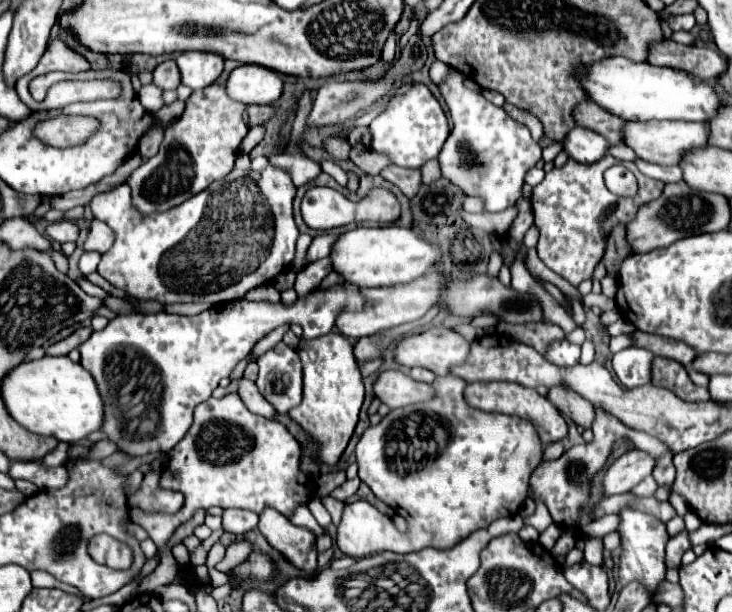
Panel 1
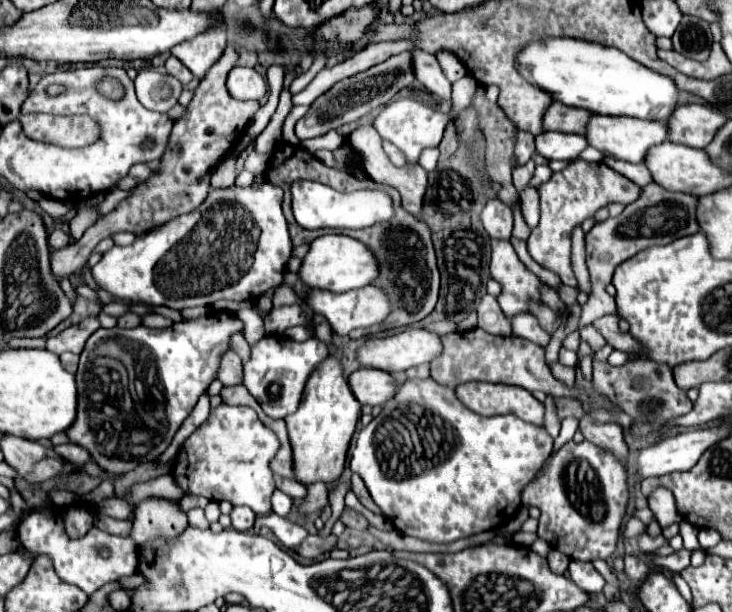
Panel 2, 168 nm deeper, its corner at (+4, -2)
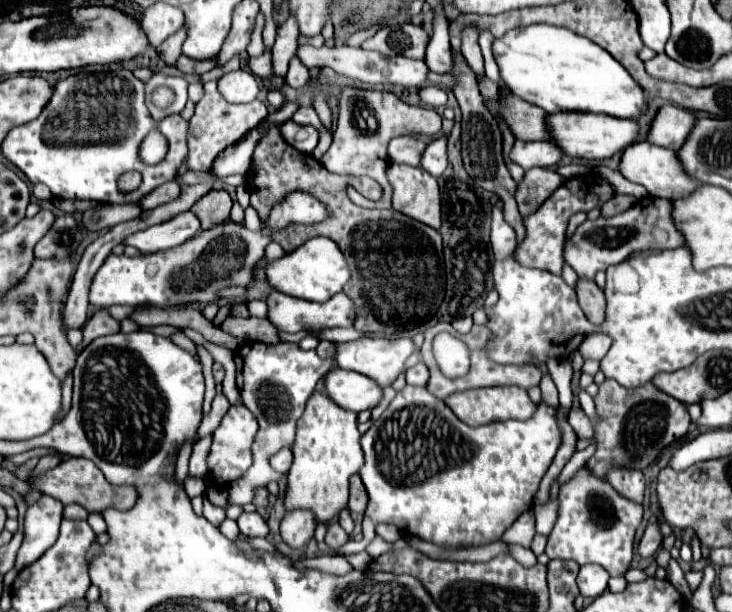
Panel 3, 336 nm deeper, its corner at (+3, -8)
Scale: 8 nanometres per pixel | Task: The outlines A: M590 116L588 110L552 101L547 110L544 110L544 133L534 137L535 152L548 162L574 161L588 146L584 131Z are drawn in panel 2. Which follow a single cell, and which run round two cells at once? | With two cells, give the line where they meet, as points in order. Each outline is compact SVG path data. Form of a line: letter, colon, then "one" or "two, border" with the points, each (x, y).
A: two, border (544, 131), (554, 130), (583, 135)

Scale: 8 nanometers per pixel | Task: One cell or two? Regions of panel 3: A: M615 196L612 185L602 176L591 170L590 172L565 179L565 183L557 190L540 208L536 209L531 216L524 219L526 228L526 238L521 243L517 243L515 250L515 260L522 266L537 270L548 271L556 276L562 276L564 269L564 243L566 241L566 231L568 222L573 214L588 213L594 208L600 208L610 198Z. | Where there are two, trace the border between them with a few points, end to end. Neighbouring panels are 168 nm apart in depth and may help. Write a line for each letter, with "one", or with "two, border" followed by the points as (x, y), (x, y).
A: one

